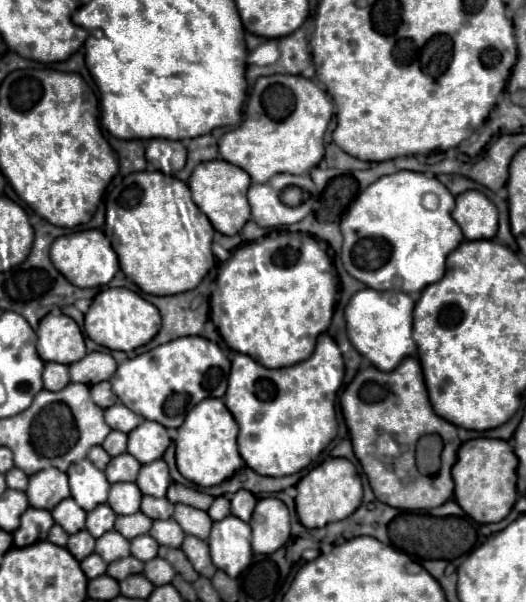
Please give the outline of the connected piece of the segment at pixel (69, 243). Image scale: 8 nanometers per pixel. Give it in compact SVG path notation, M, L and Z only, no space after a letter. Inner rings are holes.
M87 229L87 231L75 231L69 235L61 235L55 239L50 247L50 259L55 267L77 287L101 287L107 285L115 273L119 271L117 255L109 243L109 239L99 229Z

